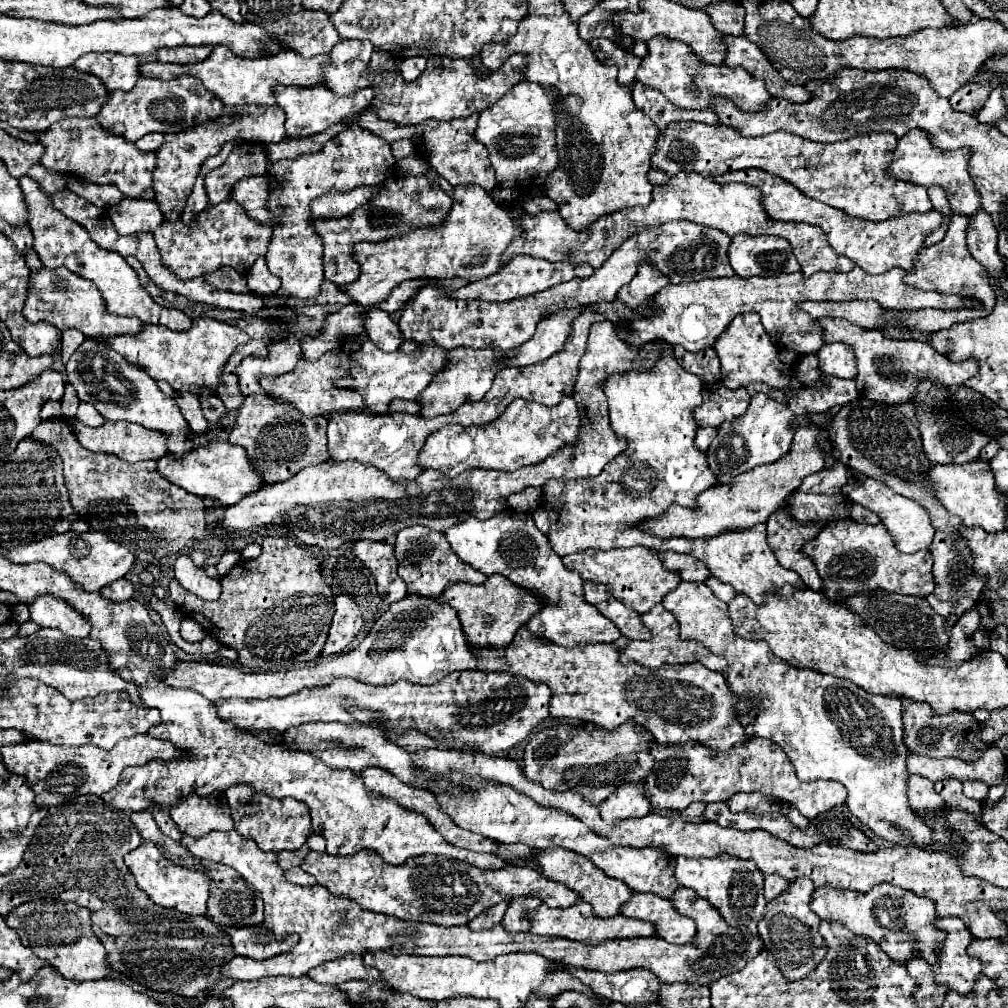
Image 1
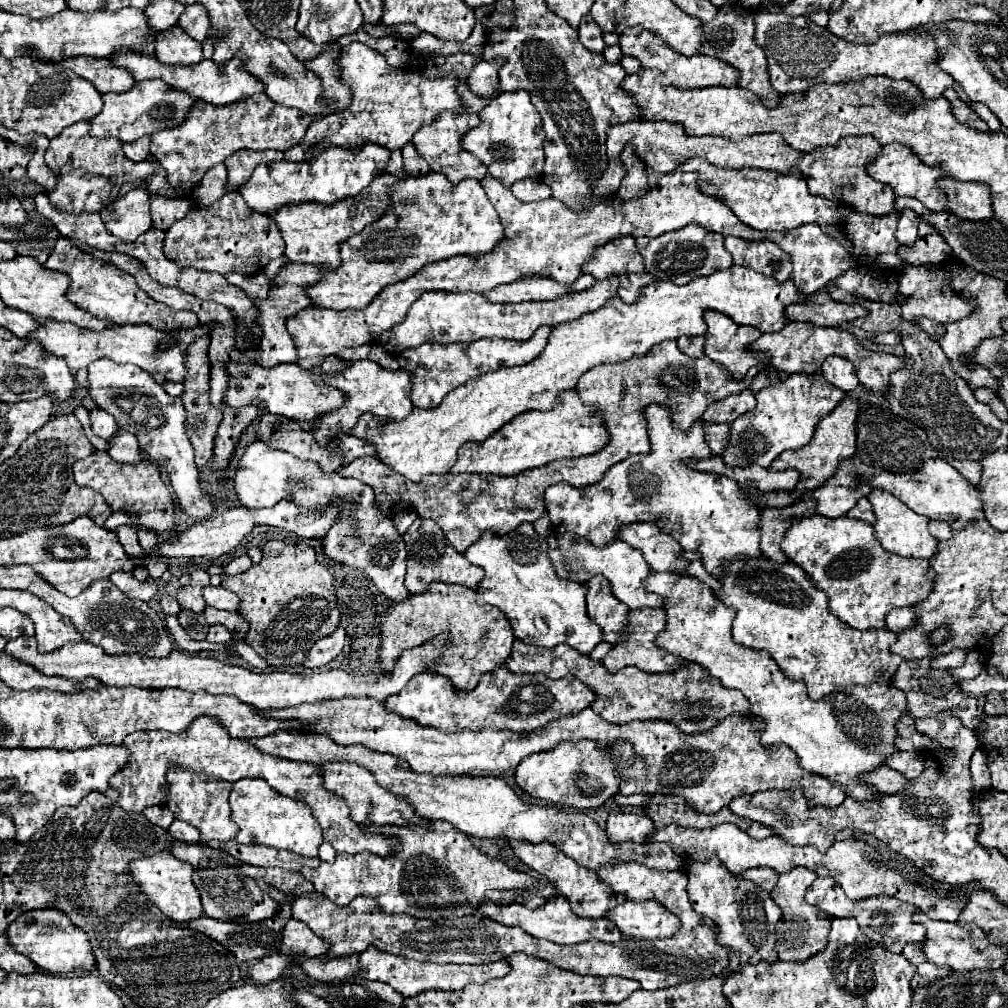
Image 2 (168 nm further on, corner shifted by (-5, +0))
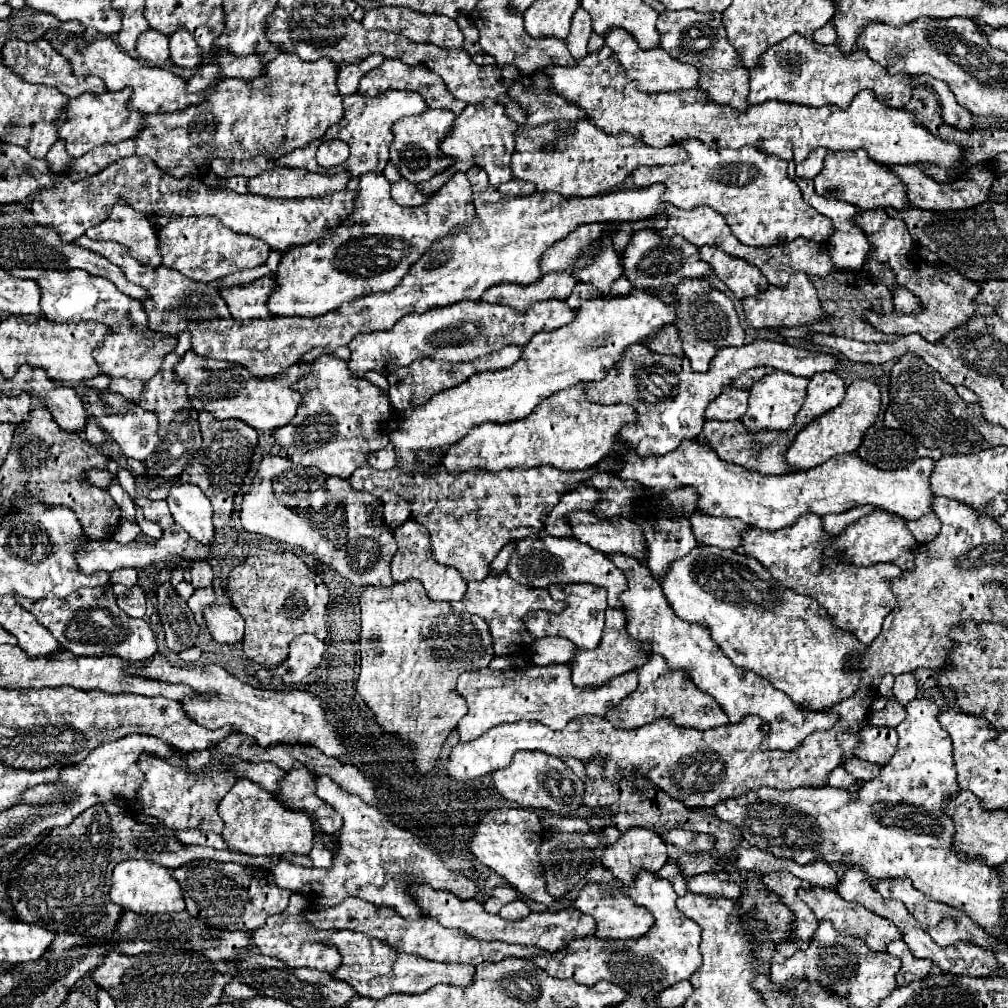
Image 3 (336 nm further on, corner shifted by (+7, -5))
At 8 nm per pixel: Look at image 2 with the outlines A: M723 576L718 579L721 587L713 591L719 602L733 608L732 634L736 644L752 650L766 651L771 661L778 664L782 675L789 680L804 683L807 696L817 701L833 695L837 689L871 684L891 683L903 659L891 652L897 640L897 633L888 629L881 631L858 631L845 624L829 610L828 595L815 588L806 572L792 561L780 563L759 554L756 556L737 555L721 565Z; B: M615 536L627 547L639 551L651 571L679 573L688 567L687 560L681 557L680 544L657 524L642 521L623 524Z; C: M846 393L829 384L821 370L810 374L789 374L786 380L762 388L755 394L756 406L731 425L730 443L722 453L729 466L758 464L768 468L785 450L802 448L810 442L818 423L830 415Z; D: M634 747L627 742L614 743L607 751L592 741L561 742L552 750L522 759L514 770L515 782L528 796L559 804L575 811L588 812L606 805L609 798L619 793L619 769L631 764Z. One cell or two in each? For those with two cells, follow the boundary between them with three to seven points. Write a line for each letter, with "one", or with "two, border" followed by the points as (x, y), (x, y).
A: one
B: one
C: one
D: one

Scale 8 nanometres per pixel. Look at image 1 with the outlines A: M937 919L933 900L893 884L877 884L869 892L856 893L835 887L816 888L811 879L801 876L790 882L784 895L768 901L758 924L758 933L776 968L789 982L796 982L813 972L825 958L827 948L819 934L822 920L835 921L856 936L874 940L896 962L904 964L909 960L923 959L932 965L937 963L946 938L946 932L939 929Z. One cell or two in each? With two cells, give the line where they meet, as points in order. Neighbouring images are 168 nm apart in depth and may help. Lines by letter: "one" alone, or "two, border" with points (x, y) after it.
A: two, border (816, 888), (812, 892), (811, 908), (821, 920)

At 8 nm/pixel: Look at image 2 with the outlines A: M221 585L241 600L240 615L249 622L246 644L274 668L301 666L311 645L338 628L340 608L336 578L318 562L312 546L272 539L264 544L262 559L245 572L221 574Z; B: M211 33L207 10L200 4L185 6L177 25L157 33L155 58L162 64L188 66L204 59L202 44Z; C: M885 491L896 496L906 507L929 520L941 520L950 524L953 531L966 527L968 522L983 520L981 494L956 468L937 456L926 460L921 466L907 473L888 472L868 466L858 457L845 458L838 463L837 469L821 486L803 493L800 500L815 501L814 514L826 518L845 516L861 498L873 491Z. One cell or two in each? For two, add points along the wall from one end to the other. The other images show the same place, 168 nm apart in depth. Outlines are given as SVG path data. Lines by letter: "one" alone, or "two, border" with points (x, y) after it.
A: one
B: two, border (176, 25), (188, 34), (200, 45)
C: one

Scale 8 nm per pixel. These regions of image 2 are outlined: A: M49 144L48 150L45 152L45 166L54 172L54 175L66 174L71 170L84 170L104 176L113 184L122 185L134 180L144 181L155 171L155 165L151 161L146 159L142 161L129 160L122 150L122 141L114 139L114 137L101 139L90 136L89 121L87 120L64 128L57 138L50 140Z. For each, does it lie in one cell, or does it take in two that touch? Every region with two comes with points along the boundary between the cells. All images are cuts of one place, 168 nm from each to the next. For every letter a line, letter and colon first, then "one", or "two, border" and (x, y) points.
A: one

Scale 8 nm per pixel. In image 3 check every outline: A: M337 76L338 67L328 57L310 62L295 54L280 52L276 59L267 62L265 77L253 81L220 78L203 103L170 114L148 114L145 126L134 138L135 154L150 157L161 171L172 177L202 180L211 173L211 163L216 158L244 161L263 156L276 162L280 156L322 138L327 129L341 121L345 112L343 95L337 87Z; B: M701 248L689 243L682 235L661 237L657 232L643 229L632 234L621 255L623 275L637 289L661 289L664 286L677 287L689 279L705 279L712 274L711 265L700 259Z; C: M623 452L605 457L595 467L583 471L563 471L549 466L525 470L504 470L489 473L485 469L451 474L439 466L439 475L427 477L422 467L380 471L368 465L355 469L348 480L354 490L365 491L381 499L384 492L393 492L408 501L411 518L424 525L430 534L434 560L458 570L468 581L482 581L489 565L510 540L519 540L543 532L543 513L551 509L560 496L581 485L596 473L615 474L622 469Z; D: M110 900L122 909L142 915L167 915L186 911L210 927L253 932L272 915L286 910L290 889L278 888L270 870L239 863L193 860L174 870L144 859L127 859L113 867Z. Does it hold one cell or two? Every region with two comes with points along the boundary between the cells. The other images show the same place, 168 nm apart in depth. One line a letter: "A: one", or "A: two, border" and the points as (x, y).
A: one
B: one
C: one
D: two, border (171, 870), (171, 876), (180, 887), (185, 909)

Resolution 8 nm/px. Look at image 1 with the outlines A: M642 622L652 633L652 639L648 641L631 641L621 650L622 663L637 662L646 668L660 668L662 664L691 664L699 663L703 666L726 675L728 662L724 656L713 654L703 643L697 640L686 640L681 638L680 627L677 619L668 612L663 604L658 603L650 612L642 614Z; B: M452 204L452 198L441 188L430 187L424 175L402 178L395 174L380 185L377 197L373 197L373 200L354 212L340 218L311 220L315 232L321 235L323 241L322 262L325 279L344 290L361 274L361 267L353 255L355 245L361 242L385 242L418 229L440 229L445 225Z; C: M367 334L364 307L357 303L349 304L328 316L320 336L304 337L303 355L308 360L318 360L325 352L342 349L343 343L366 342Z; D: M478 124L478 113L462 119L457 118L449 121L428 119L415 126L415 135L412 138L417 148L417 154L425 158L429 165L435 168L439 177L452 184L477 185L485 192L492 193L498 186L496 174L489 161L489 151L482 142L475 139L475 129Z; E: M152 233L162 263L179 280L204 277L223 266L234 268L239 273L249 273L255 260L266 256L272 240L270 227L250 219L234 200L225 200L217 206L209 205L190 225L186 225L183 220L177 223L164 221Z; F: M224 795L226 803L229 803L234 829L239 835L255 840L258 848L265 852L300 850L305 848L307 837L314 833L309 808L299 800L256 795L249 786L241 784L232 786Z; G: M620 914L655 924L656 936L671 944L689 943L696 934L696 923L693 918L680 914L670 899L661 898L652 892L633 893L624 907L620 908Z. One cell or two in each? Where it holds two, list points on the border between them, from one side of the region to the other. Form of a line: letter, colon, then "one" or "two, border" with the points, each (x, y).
A: one
B: one
C: one
D: one
E: one
F: one
G: one

